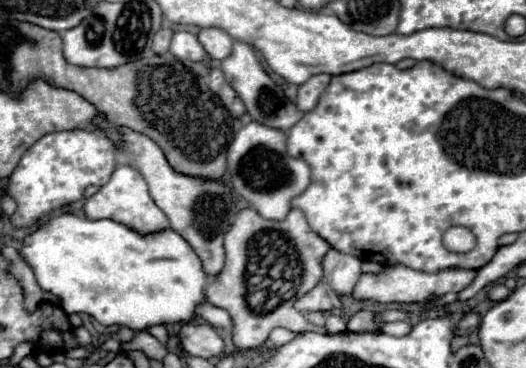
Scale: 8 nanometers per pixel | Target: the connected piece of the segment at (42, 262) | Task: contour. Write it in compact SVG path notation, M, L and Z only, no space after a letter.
M62 213L26 237L20 253L34 269L38 285L44 291L54 293L62 301L60 307L68 315L86 313L102 325L124 325L134 331L146 331L154 325L170 323L184 325L194 321L198 305L206 303L206 273L202 269L202 261L194 249L172 229L140 235L134 229L110 219L90 221L86 217L82 219L72 213Z

